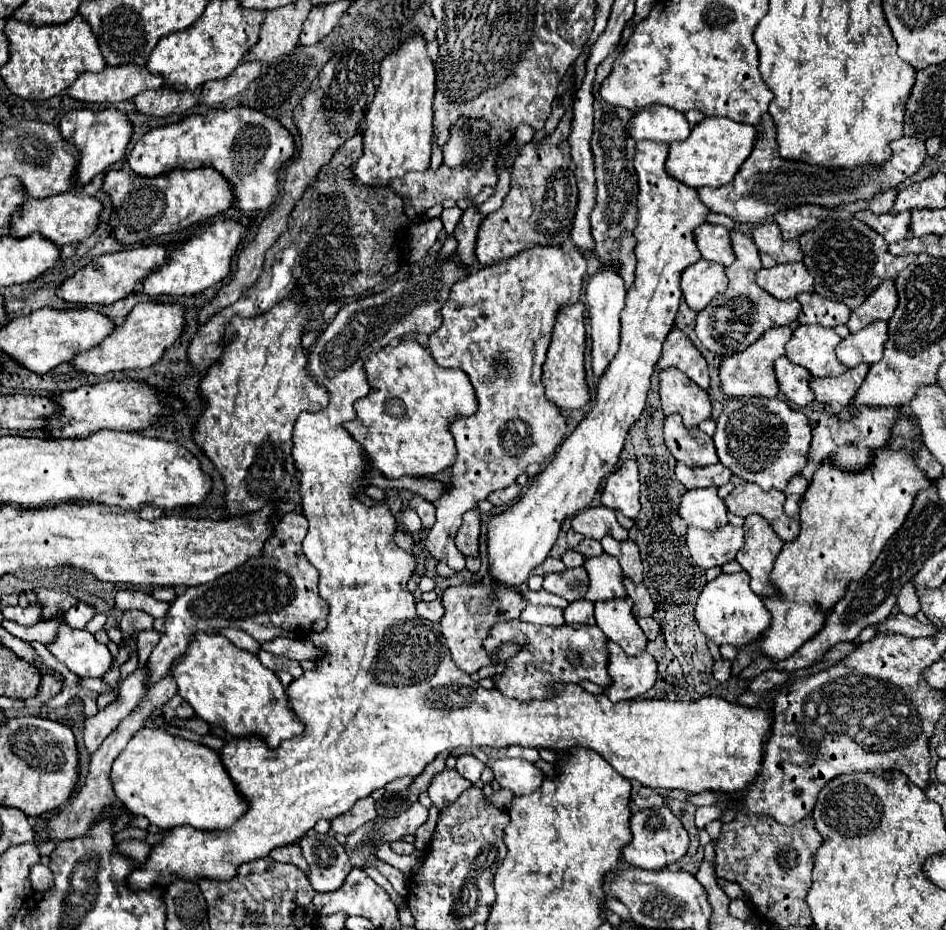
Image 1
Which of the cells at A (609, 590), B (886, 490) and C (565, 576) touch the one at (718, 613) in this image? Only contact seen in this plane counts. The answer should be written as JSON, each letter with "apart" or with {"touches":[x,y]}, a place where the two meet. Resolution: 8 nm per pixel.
{"A":"apart","B":{"touches":[770,617]},"C":"apart"}

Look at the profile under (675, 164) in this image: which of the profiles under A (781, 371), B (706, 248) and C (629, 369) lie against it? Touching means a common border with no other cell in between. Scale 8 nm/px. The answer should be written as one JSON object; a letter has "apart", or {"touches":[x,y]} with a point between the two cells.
{"A":"apart","B":"apart","C":{"touches":[671,176]}}

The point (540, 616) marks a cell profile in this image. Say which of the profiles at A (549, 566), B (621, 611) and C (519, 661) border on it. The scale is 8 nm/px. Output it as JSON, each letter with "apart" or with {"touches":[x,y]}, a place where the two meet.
{"A":"apart","B":"apart","C":{"touches":[539,624]}}

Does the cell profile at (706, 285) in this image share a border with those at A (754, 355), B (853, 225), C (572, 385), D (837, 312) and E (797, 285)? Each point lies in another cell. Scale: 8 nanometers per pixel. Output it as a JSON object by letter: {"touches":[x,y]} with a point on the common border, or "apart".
{"A":"apart","B":"apart","C":"apart","D":"apart","E":"apart"}

